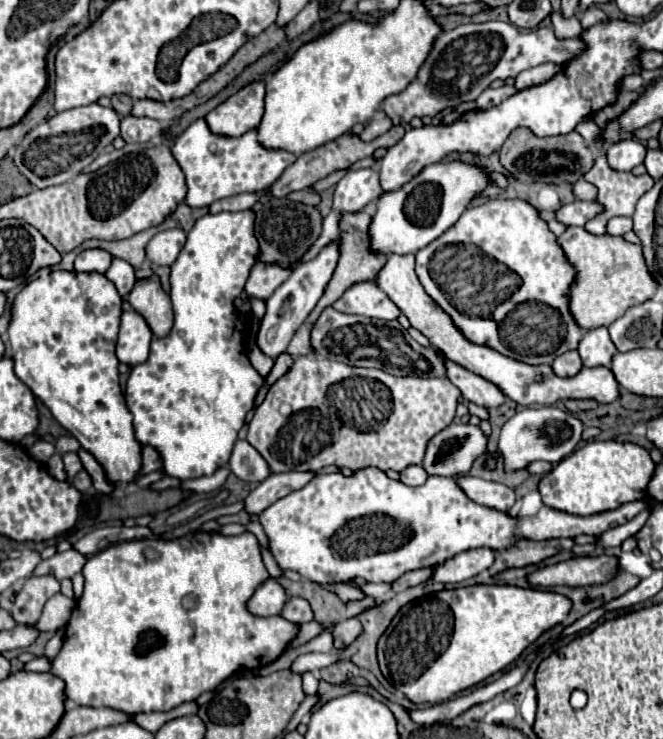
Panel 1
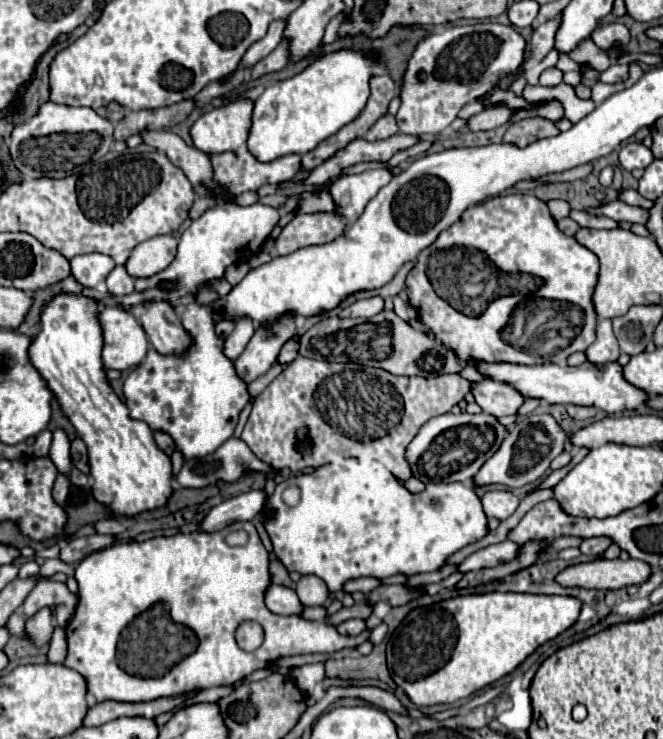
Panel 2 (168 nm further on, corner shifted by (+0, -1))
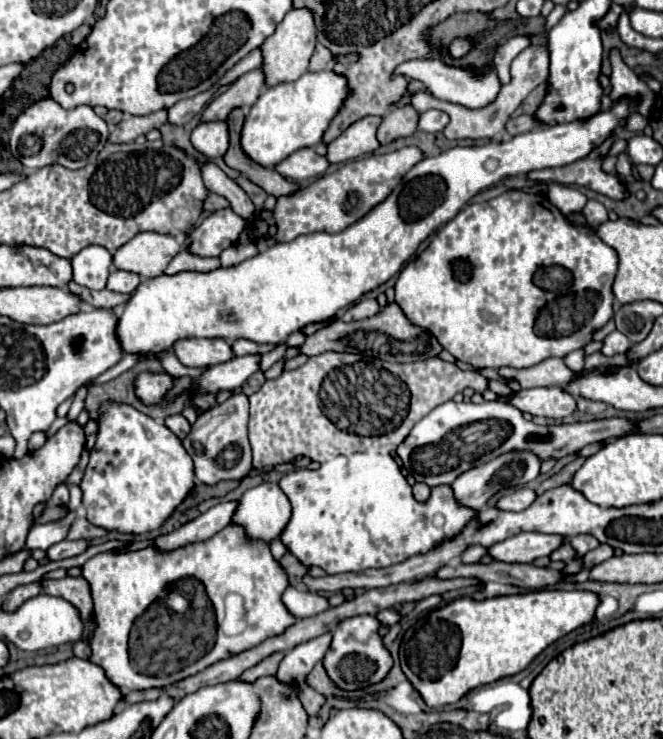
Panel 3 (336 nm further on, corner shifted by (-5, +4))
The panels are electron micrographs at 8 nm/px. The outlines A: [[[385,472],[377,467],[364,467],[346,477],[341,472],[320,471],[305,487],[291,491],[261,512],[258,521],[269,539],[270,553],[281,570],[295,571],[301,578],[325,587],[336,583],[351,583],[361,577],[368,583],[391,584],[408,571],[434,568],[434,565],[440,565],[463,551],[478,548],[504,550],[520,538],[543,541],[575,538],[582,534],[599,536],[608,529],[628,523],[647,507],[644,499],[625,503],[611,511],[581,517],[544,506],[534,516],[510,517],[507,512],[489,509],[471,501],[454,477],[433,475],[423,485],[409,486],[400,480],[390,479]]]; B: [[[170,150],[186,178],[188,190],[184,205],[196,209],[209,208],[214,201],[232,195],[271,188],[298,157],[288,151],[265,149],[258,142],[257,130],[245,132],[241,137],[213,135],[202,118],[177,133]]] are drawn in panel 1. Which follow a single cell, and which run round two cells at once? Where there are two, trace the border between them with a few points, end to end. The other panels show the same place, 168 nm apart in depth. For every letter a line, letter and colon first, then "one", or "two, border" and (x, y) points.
A: one
B: one

